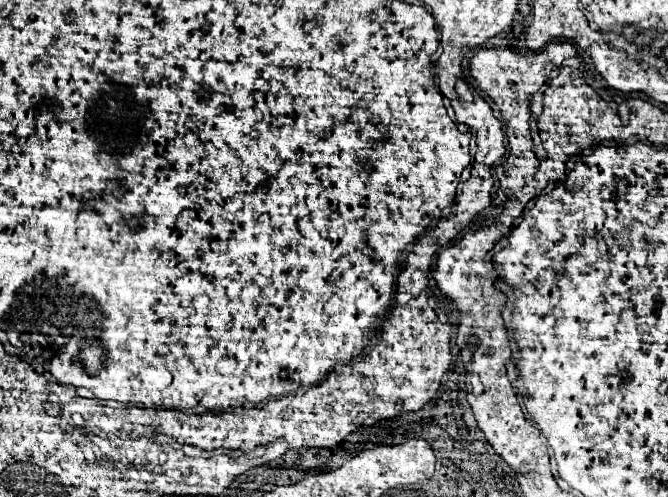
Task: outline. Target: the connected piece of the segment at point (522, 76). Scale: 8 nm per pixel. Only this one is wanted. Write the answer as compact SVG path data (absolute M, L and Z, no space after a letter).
M551 41L546 48L538 52L526 52L520 56L520 52L512 52L508 48L482 48L470 58L470 74L478 82L480 90L496 102L496 106L502 112L504 126L518 126L518 124L530 124L532 120L532 94L536 94L546 80L550 80L550 72L558 68L558 62L562 64L564 58L577 54L575 47L569 42Z

